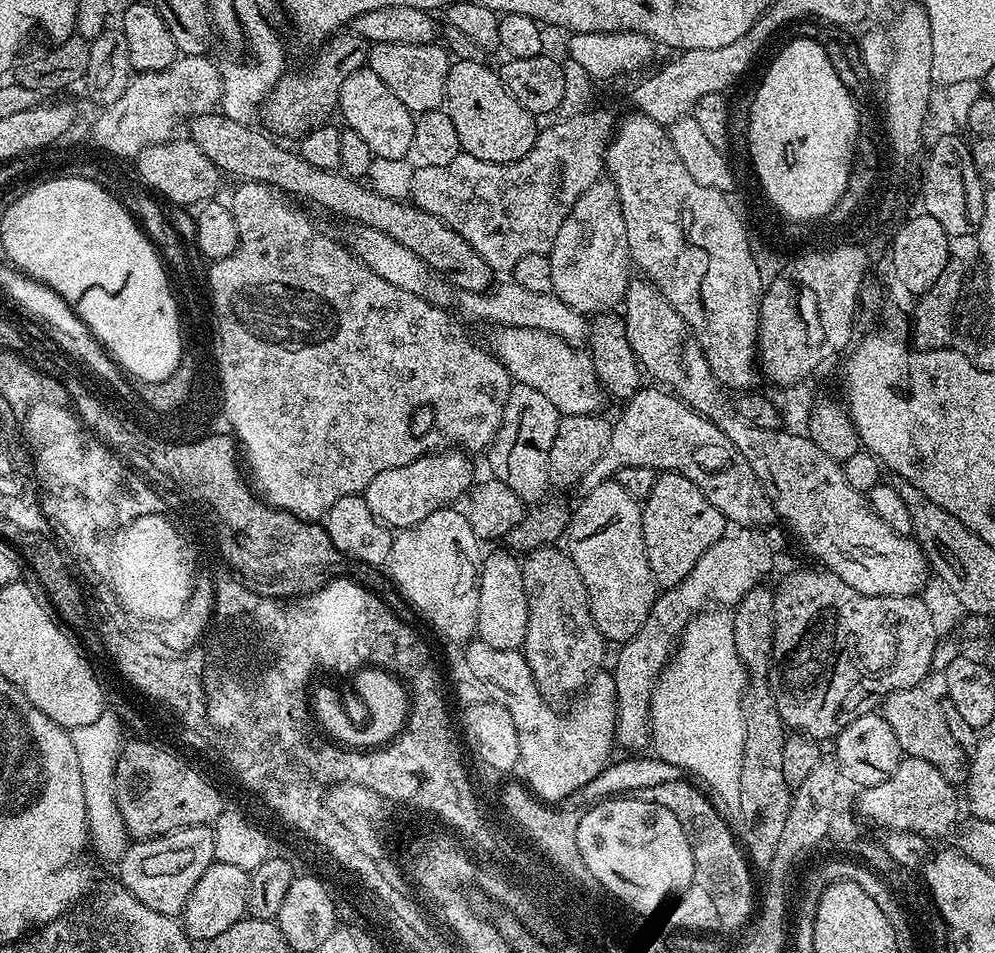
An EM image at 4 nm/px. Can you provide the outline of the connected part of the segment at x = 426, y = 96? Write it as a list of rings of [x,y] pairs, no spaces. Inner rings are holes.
[[[394,42],[374,44],[369,47],[366,67],[378,74],[378,78],[382,78],[386,87],[398,97],[398,102],[402,102],[402,106],[406,106],[414,114],[438,111],[446,104],[444,91],[450,67],[447,50],[438,45],[436,42],[418,46]]]

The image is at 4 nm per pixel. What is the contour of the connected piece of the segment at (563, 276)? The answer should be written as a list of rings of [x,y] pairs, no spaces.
[[[601,178],[590,186],[574,202],[570,214],[566,214],[566,222],[558,230],[558,238],[554,238],[552,248],[546,253],[550,262],[550,282],[552,292],[559,300],[566,302],[581,316],[595,317],[597,314],[607,313],[621,303],[630,283],[628,268],[633,267],[632,255],[626,242],[626,218],[622,218],[622,206],[618,202],[616,185],[611,179]]]

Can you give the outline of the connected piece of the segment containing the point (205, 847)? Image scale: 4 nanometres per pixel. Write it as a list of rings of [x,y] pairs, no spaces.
[[[211,827],[179,828],[165,836],[140,838],[129,843],[118,865],[119,883],[130,894],[134,894],[142,906],[150,906],[150,910],[158,910],[158,914],[179,917],[194,886],[198,886],[198,878],[206,874],[215,859]]]

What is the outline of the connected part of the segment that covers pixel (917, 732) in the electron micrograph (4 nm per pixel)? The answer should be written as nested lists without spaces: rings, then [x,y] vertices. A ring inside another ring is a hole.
[[[919,686],[910,689],[898,689],[896,692],[892,692],[883,700],[882,714],[886,718],[886,722],[890,722],[890,730],[894,730],[894,738],[898,738],[898,746],[905,757],[925,759],[935,769],[940,770],[942,777],[948,779],[951,784],[955,786],[963,785],[968,779],[966,753],[963,746],[958,742],[958,738],[954,738],[954,734],[950,734],[950,726],[946,726],[941,701],[936,701],[925,688]]]

